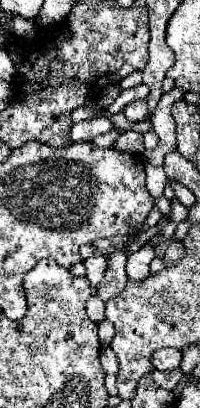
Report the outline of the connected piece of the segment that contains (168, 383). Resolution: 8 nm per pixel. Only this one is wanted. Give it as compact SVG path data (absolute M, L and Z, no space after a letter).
M179 367L175 371L153 371L153 379L163 389L175 389L175 387L179 387L179 383L183 379L183 373L181 373Z

